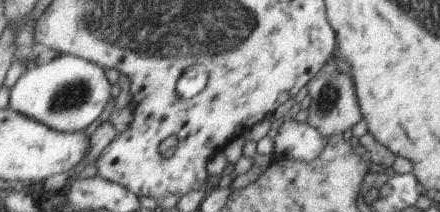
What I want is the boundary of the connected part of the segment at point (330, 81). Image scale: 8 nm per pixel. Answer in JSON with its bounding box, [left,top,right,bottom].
[306,56,362,142]

